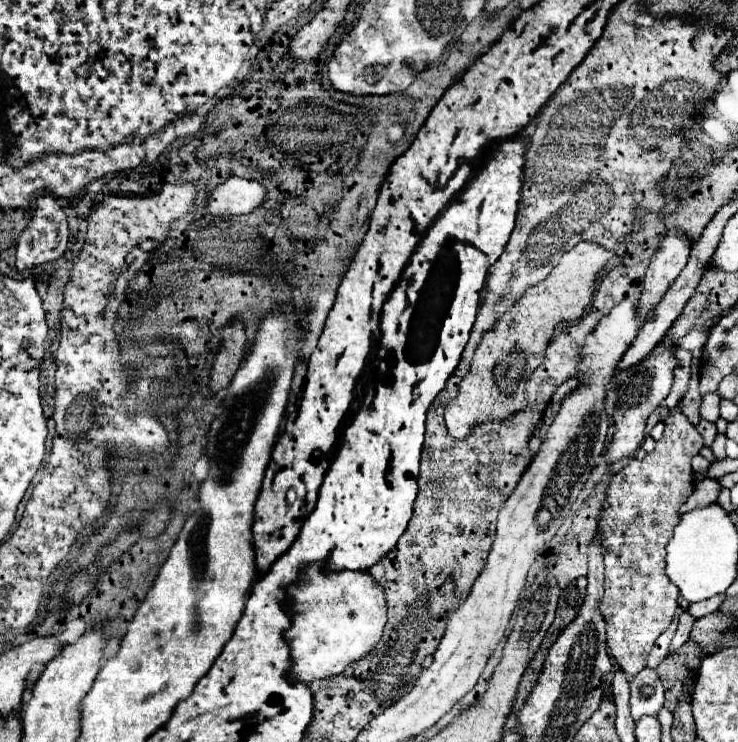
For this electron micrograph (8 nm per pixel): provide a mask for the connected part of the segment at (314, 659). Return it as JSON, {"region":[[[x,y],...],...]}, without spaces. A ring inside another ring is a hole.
{"region":[[[316,565],[304,569],[304,577],[300,585],[288,589],[288,595],[294,597],[292,609],[292,627],[288,629],[288,641],[292,645],[292,677],[304,683],[312,683],[314,679],[340,675],[348,665],[366,657],[382,637],[386,625],[386,597],[380,585],[374,583],[370,573],[320,573]]]}

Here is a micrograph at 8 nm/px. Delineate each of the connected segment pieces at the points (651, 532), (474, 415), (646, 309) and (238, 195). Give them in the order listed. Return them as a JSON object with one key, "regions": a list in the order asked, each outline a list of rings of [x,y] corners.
{"regions":[[[[676,409],[664,421],[664,437],[642,461],[630,463],[612,477],[606,489],[606,507],[598,521],[602,529],[606,585],[600,613],[606,621],[606,641],[612,659],[630,675],[646,667],[646,657],[676,613],[680,591],[666,575],[666,543],[680,521],[680,507],[694,491],[692,457],[704,447],[702,435]]],[[[578,243],[574,249],[560,257],[560,263],[544,281],[528,287],[512,305],[512,309],[482,335],[470,369],[458,385],[458,395],[446,405],[444,411],[446,427],[452,437],[462,439],[470,433],[472,425],[480,421],[492,417],[506,419],[510,413],[524,409],[526,377],[542,363],[546,345],[550,343],[556,325],[560,321],[576,321],[586,313],[592,301],[598,273],[610,257],[614,257],[614,253],[596,243]]],[[[670,229],[662,241],[662,247],[654,253],[646,269],[644,291],[638,305],[638,313],[644,317],[644,321],[654,321],[656,307],[666,295],[666,291],[672,287],[674,279],[686,267],[688,253],[690,253],[690,243],[686,241],[686,237]]],[[[228,177],[218,185],[208,199],[206,211],[212,215],[246,215],[264,205],[266,187],[252,179]]]]}

